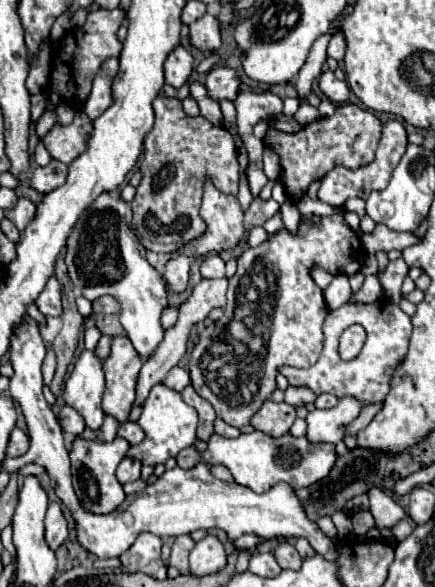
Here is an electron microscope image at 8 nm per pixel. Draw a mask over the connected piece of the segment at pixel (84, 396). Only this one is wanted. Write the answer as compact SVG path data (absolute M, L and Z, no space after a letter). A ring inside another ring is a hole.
M84 349L74 365L72 375L66 381L64 401L76 407L86 421L86 427L100 429L104 411L100 407L104 393L104 371L102 361L94 351Z

